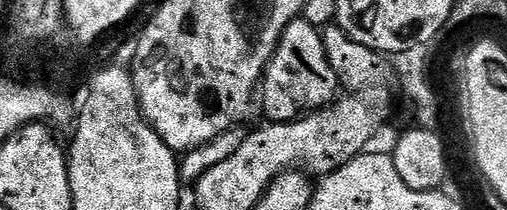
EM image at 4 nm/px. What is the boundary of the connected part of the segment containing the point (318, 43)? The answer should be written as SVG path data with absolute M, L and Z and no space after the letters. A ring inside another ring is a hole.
M304 18L289 22L281 34L277 50L271 56L261 81L261 112L272 124L287 124L335 103L340 95L339 75L327 57L323 34Z

